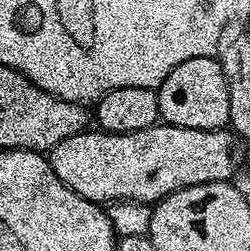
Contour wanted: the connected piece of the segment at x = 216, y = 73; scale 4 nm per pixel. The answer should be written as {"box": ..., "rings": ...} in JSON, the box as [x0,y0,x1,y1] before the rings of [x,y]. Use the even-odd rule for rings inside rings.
{"box":[156,58,230,130],"rings":[[[196,58],[179,64],[167,80],[156,89],[159,100],[160,121],[166,126],[220,130],[229,126],[230,97],[227,79],[218,59]]]}

